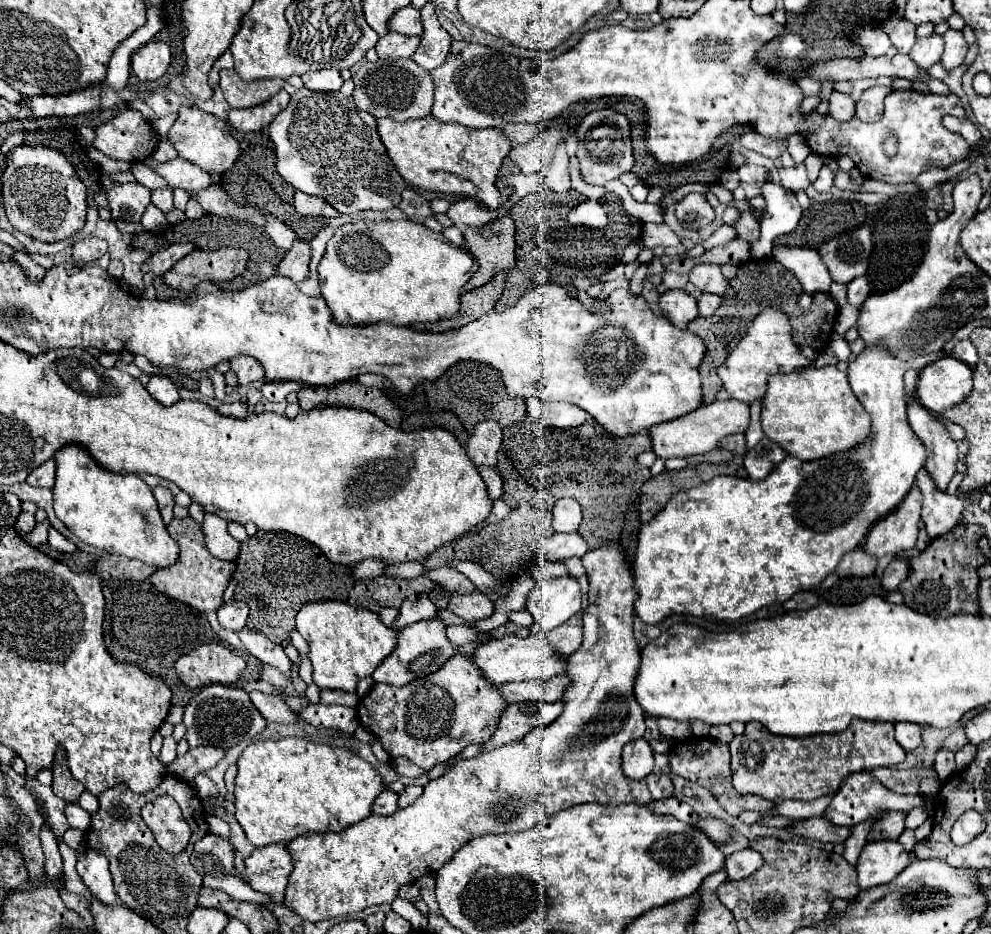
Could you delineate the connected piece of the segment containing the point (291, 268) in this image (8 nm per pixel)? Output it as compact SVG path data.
M303 239L293 241L293 247L287 251L285 259L279 263L277 273L289 275L295 283L305 281L309 277L309 261L311 261L311 245Z

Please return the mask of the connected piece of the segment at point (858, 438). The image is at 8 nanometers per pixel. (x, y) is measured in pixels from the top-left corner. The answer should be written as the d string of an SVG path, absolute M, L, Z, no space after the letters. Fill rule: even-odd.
M835 365L821 369L805 367L789 375L769 377L769 389L763 397L761 425L769 439L801 461L815 461L855 449L865 443L871 431L869 413L855 399L847 373L839 371Z

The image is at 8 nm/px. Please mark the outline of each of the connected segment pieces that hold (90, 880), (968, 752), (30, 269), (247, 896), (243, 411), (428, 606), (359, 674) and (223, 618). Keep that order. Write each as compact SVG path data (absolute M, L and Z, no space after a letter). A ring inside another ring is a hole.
M87 849L87 851L79 853L77 855L77 871L97 901L101 901L105 905L119 903L117 893L113 889L109 861L101 851Z
M965 745L961 751L955 753L955 763L957 763L957 771L963 771L975 757L975 747L973 745Z
M15 249L15 253L13 253L13 259L17 261L17 263L21 263L23 267L25 267L25 271L27 271L27 275L29 275L29 279L41 279L41 275L45 273L45 269L41 267L41 265L37 265L37 263L33 263L25 253L21 253L19 249Z
M207 875L203 879L203 883L207 887L215 887L215 889L221 889L229 895L233 895L235 899L243 899L243 901L253 901L253 903L271 903L271 899L265 895L265 893L257 893L253 891L247 883L243 883L241 879L233 877L233 875L225 875L225 877L211 877Z
M235 401L235 403L223 403L223 405L217 407L217 411L219 411L221 415L229 415L229 417L237 417L237 419L241 419L241 417L245 417L245 415L249 413L247 403L241 403L241 401Z
M411 595L401 603L399 617L395 619L393 627L395 627L395 631L399 631L415 621L431 619L433 615L435 615L435 605L429 601L427 595Z
M343 601L307 603L297 613L297 631L309 643L315 685L321 689L341 689L347 693L355 693L357 681L369 677L397 645L397 633L383 625L377 613Z
M231 601L223 605L217 613L219 613L219 623L223 629L239 633L245 627L245 621L249 617L249 607L243 601Z

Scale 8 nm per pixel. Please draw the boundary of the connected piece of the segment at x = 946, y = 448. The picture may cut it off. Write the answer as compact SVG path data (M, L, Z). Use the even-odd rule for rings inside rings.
M913 401L907 411L909 425L913 433L919 437L919 441L927 449L927 461L925 469L929 471L929 477L933 479L935 487L939 491L947 491L949 481L957 473L957 443L949 437L947 429L935 421L931 411L927 411L919 401Z

